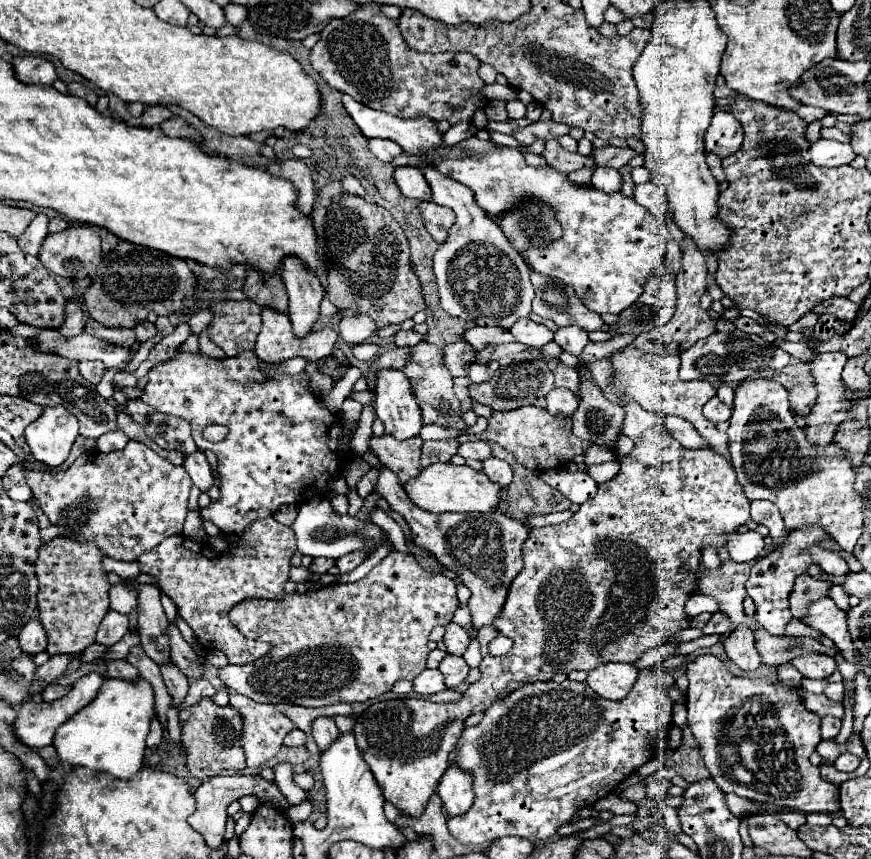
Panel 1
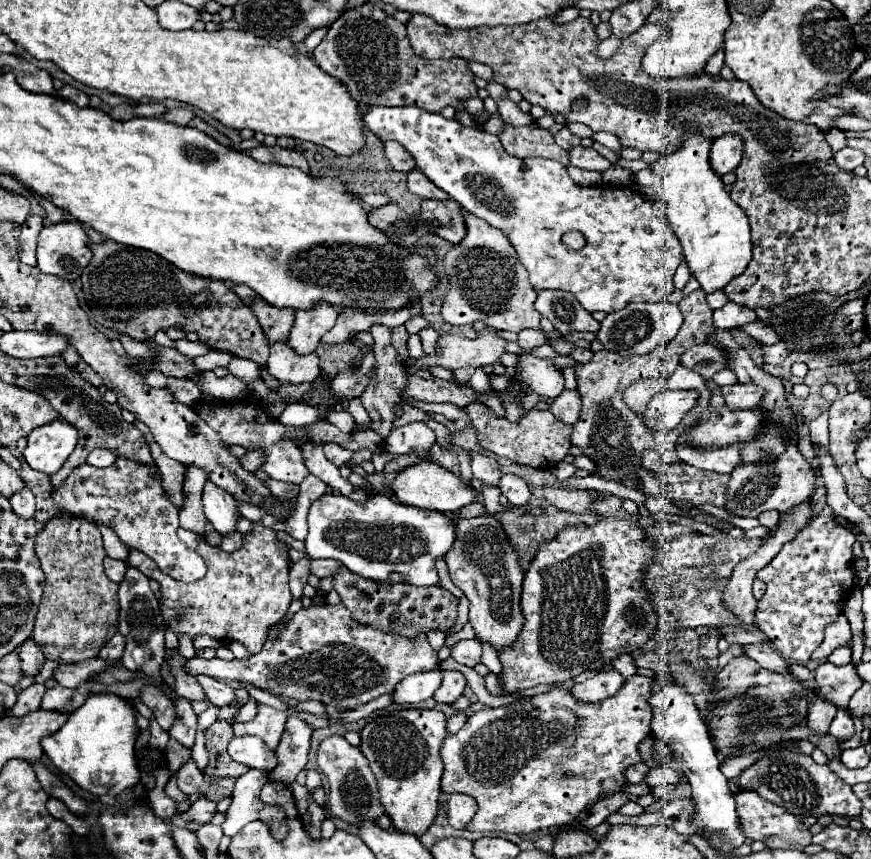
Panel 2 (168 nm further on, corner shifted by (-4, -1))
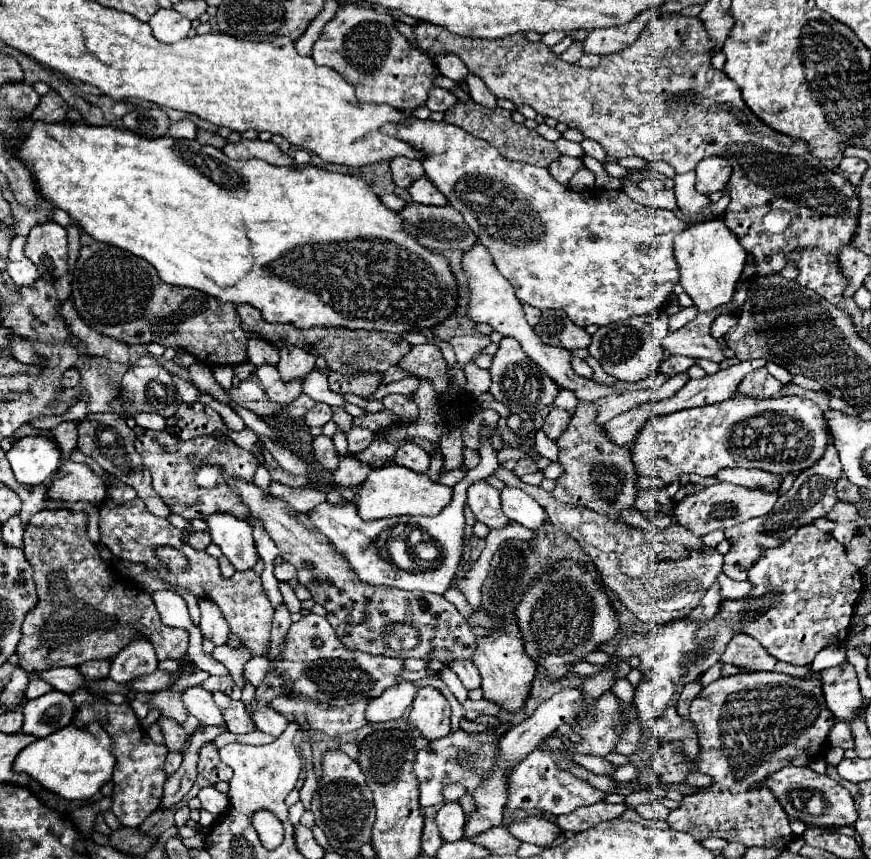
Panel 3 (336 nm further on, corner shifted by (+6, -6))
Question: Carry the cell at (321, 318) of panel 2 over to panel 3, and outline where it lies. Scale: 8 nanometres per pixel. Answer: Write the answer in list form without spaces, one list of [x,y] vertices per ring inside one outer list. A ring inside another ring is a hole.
[[[283,347],[281,359],[277,363],[277,369],[281,373],[281,379],[305,379],[305,375],[315,367],[315,357],[309,355],[309,351],[301,351],[301,347]]]

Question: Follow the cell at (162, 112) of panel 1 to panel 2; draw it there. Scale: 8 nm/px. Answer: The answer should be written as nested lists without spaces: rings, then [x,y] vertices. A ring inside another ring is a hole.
[[[175,108],[175,110],[169,110],[167,114],[163,114],[163,120],[179,124],[179,126],[187,126],[189,120],[193,120],[193,118],[195,118],[195,112],[189,108]]]

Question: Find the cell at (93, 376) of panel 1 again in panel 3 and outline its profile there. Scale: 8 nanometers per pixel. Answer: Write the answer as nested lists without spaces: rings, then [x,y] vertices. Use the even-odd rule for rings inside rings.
[[[71,367],[69,371],[65,371],[65,375],[61,379],[63,387],[77,387],[79,383],[81,383],[81,371],[77,367]]]

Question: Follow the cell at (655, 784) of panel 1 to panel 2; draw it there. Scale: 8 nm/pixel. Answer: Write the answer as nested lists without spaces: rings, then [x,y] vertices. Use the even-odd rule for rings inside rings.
[[[639,762],[639,764],[635,764],[635,766],[629,766],[623,774],[625,774],[625,778],[627,778],[627,782],[633,782],[633,784],[643,784],[645,780],[643,780],[643,776],[647,774],[647,766],[643,764],[643,762]]]

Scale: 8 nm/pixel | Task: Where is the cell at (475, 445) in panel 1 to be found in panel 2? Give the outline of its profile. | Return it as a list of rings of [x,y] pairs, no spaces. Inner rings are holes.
[[[473,454],[471,456],[471,468],[473,468],[473,476],[485,484],[485,486],[499,486],[501,480],[501,470],[499,464],[493,458],[481,456],[481,454]]]

